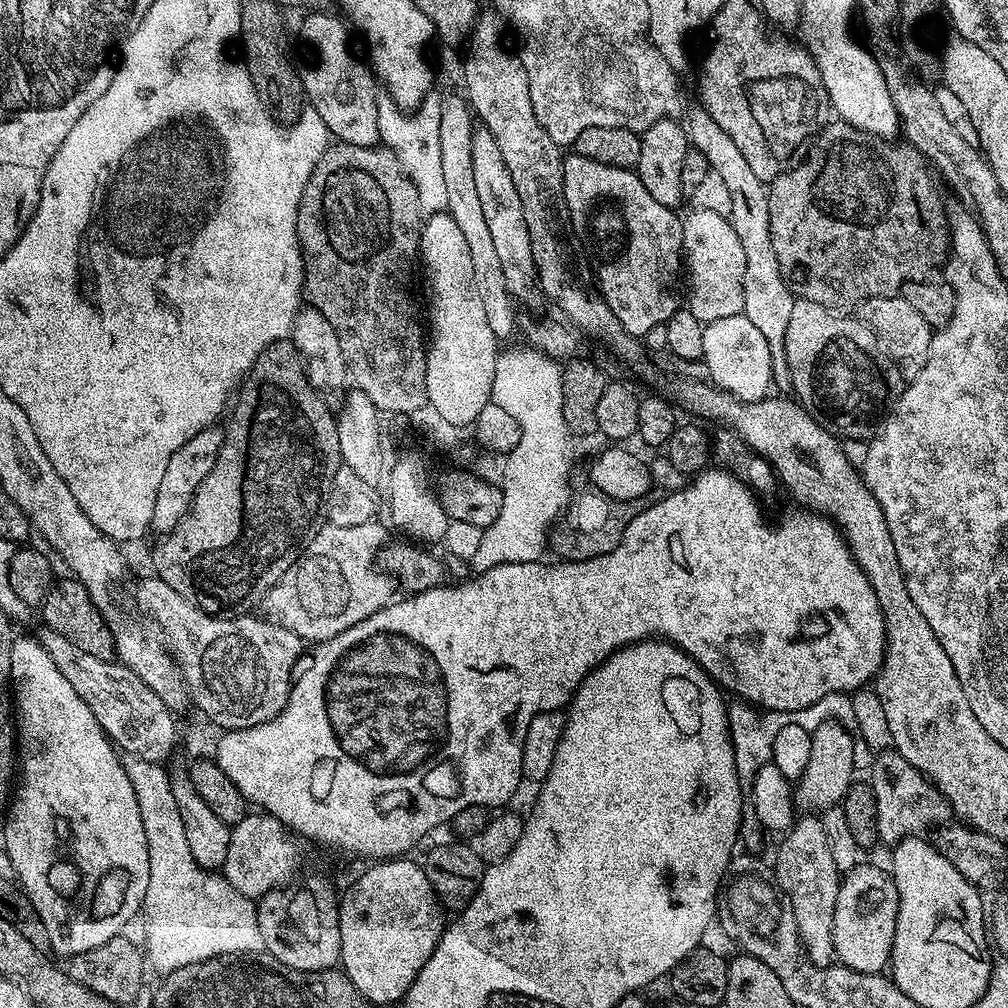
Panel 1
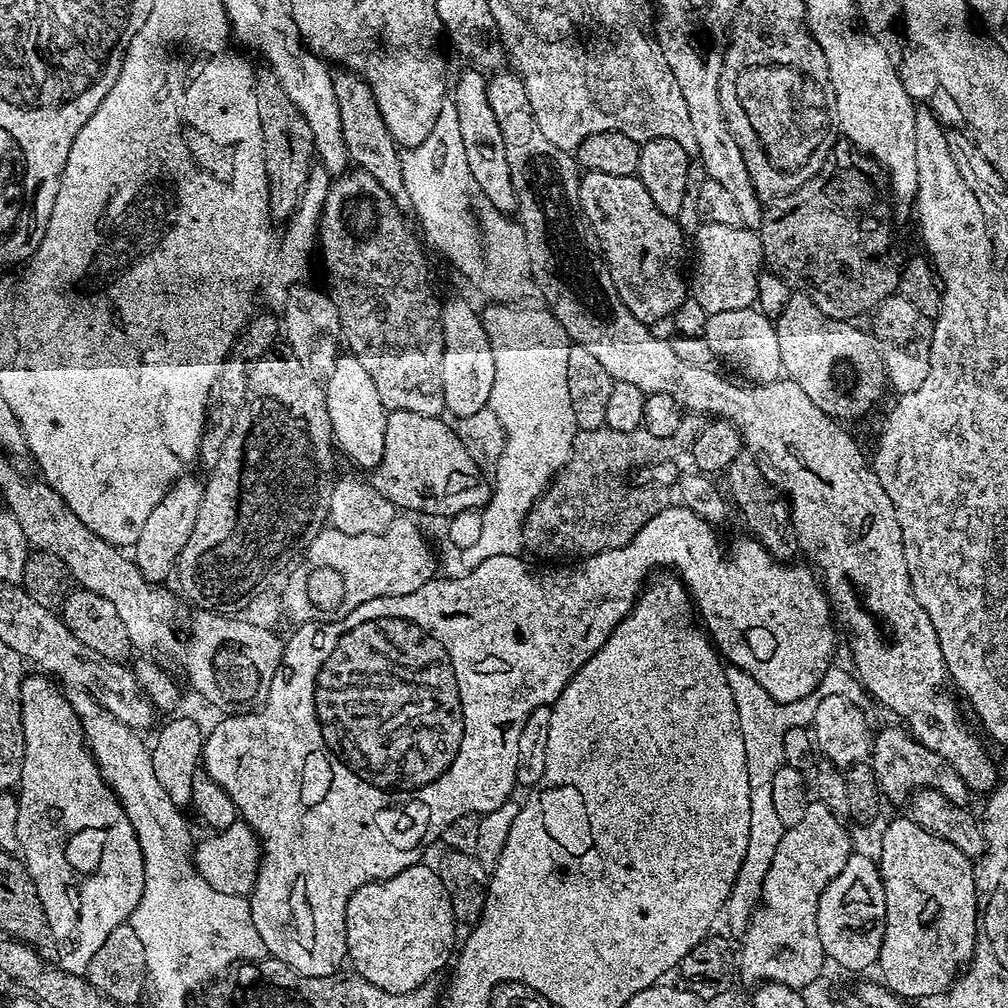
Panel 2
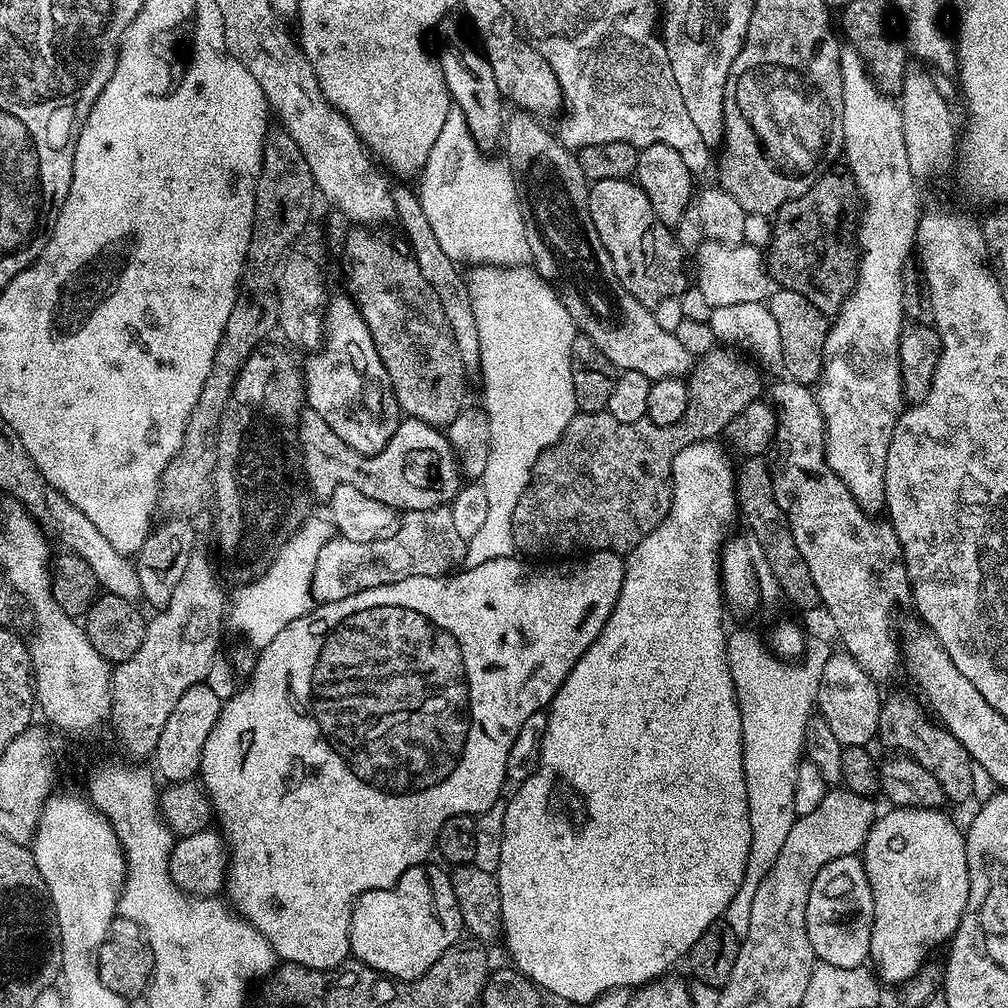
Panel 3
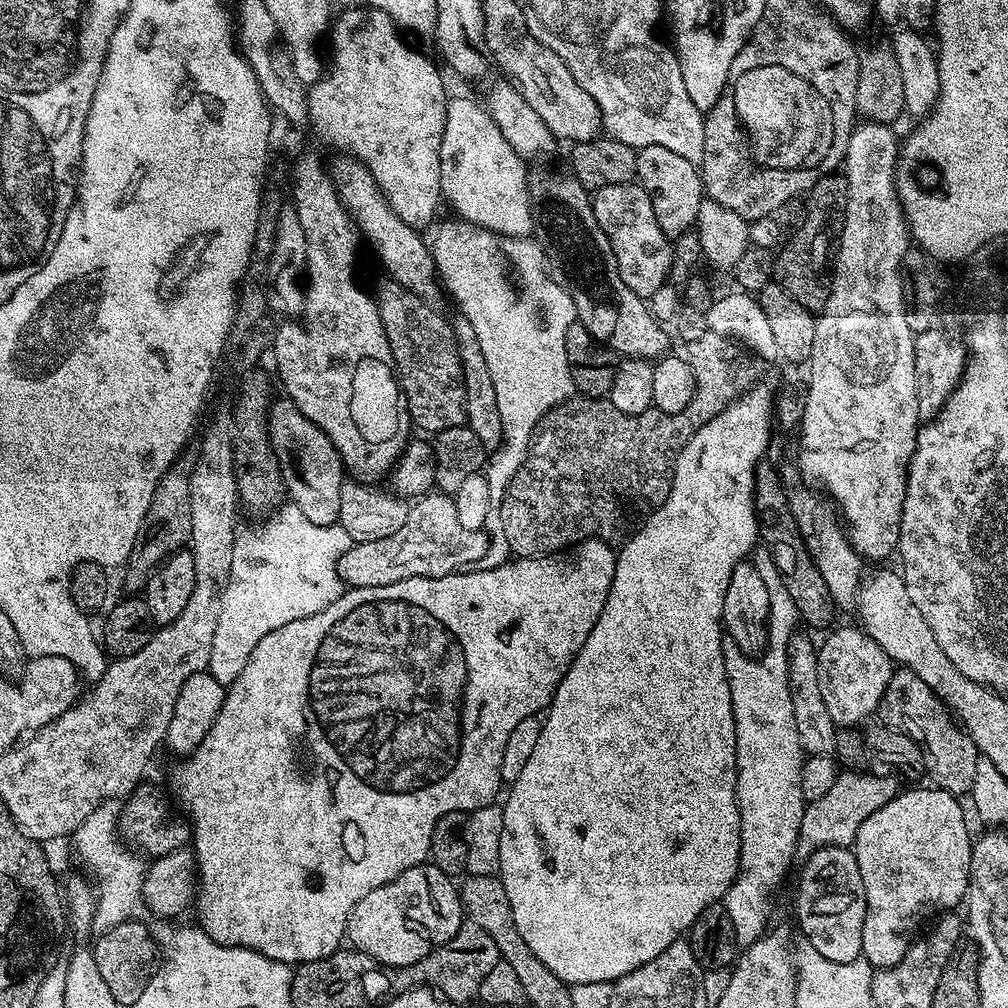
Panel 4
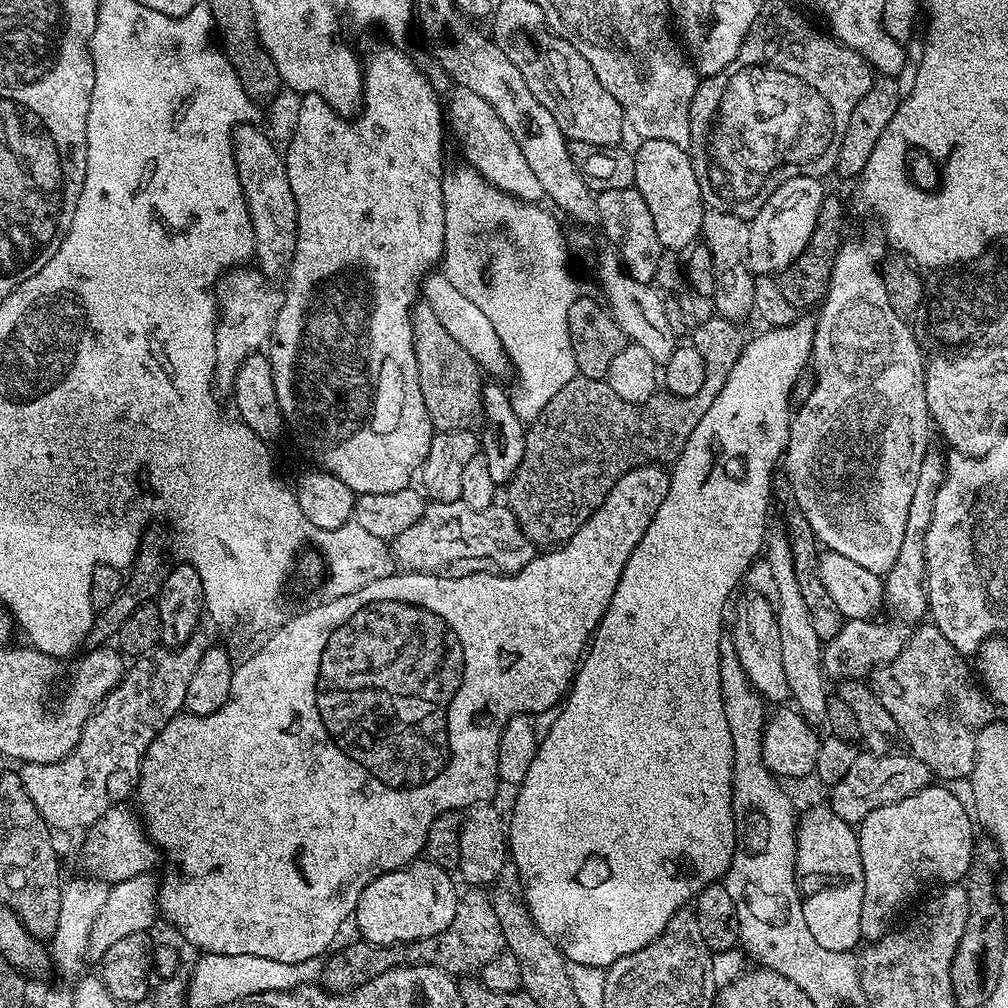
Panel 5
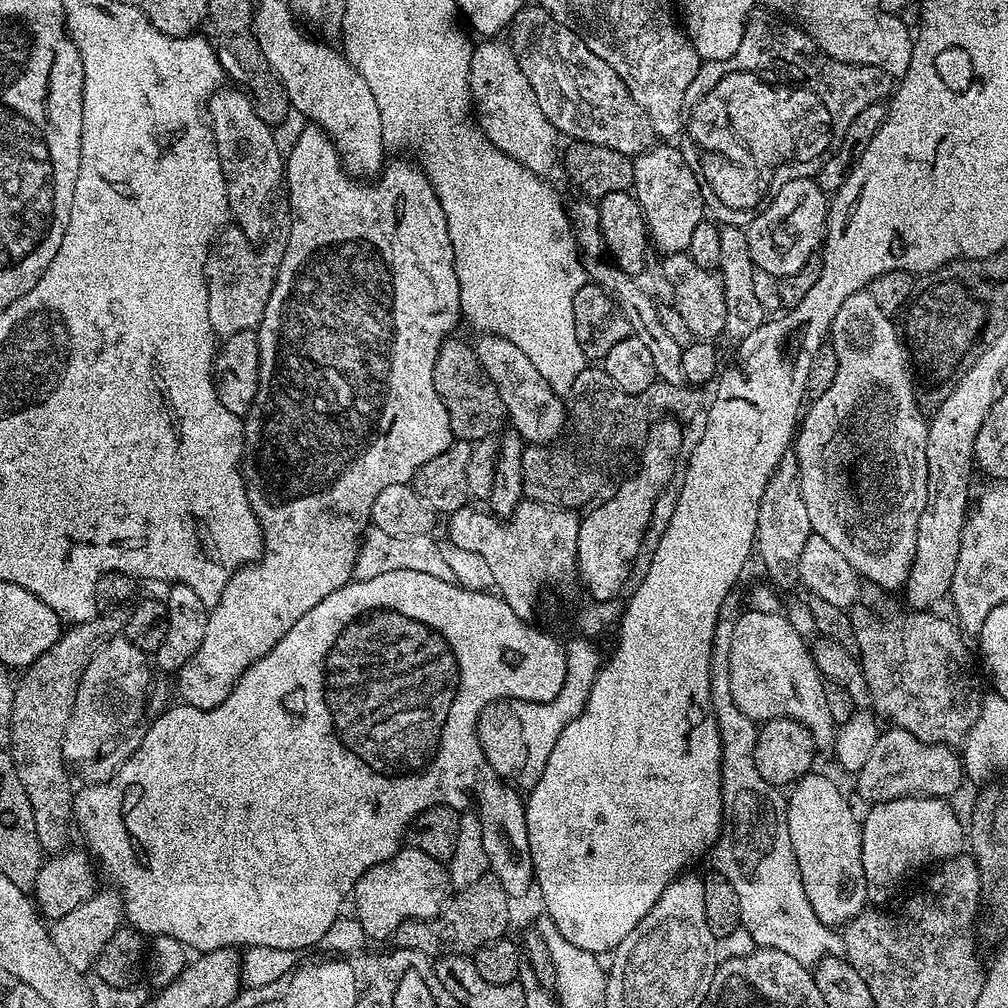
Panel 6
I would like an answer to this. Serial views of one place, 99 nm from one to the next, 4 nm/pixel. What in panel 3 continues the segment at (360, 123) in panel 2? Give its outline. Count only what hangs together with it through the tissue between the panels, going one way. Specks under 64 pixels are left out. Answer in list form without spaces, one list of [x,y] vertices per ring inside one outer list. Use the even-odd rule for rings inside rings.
[[[393,187],[392,197],[396,207],[396,220],[404,230],[408,239],[407,251],[412,259],[418,262],[418,270],[422,270],[422,278],[426,278],[426,286],[434,290],[438,298],[438,306],[442,306],[442,314],[446,314],[446,326],[450,326],[450,334],[454,334],[454,346],[458,346],[458,358],[462,358],[465,373],[476,374],[480,371],[480,347],[478,346],[478,322],[474,322],[474,306],[470,306],[470,294],[465,277],[456,261],[451,260],[442,250],[426,213],[422,210],[422,202],[415,191],[408,188]]]

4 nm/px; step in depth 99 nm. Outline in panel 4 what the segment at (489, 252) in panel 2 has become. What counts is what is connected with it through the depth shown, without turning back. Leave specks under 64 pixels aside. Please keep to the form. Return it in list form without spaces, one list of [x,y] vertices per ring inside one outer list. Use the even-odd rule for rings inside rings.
[[[460,96],[449,99],[440,151],[443,203],[453,208],[461,221],[488,228],[499,236],[527,236],[534,232],[532,202],[528,198],[529,169],[525,161],[502,138],[487,107]]]

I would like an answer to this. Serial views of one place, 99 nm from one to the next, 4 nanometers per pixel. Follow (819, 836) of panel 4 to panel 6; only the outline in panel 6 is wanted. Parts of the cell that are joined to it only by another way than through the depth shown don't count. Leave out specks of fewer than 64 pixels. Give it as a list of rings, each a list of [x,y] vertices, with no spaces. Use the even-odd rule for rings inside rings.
[[[895,726],[881,731],[878,742],[874,742],[874,751],[870,758],[866,758],[866,766],[855,773],[856,788],[860,796],[868,800],[869,805],[881,804],[887,800],[896,800],[899,796],[935,796],[937,798],[952,798],[960,788],[960,783],[965,783],[964,765],[955,747],[946,744],[930,744],[927,740],[919,740],[914,734]]]

